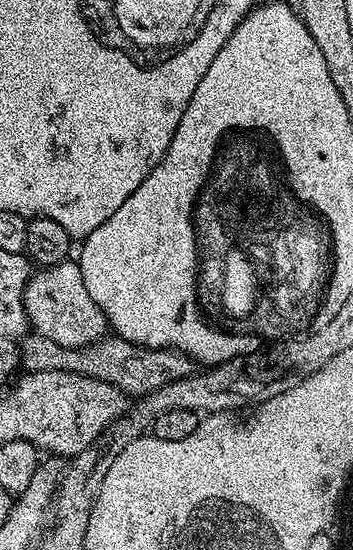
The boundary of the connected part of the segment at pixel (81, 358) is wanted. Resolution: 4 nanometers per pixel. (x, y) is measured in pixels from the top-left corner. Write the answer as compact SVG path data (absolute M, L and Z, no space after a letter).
M28 334L21 345L21 364L29 372L65 370L85 374L89 378L109 382L109 386L117 386L117 390L131 398L145 396L193 372L191 357L178 352L176 348L144 348L142 344L130 344L128 340L122 340L114 334L108 334L84 348L62 348L57 346L57 342L49 342L49 338Z

